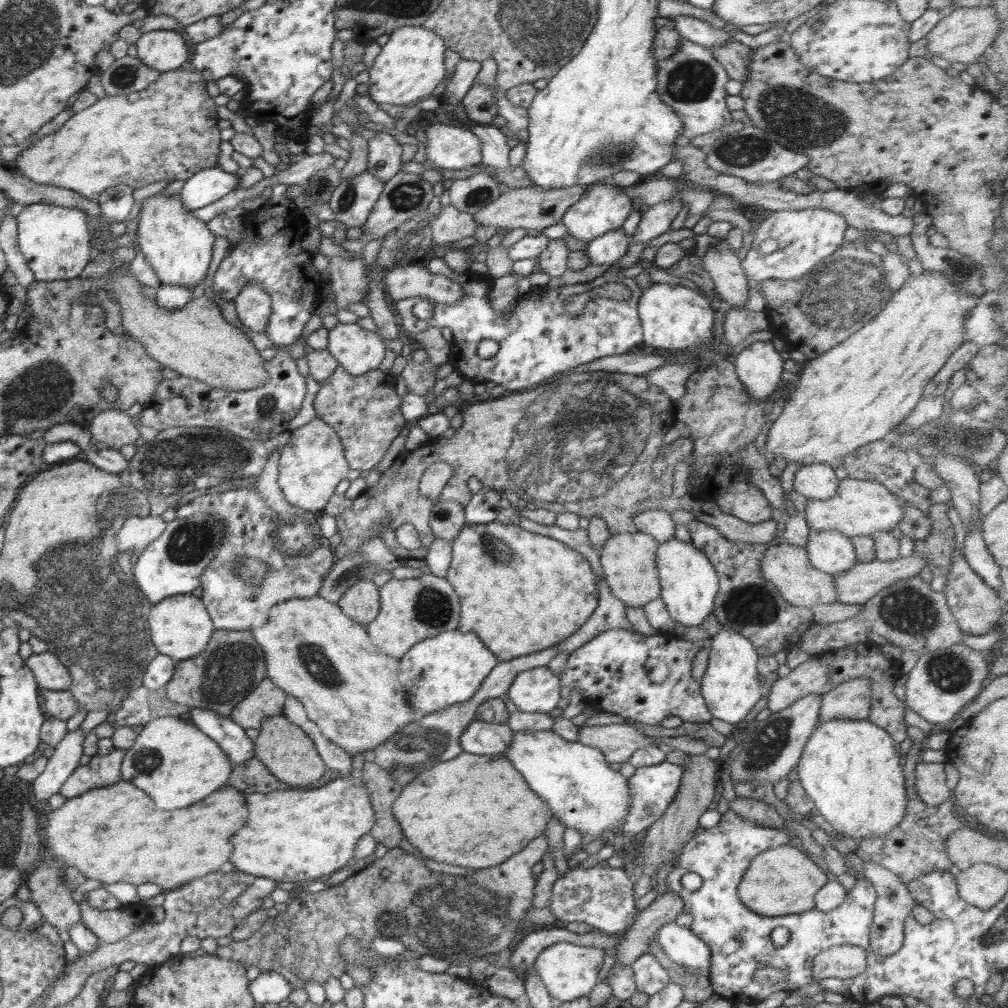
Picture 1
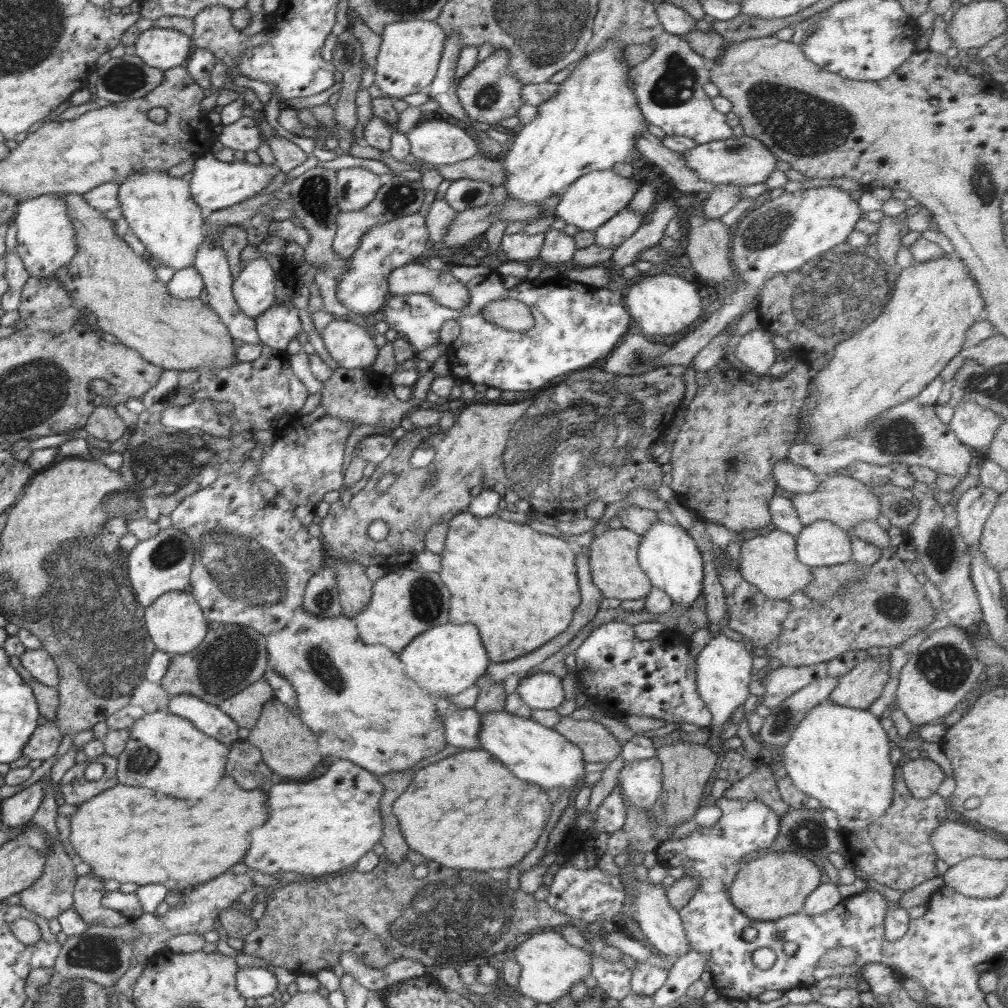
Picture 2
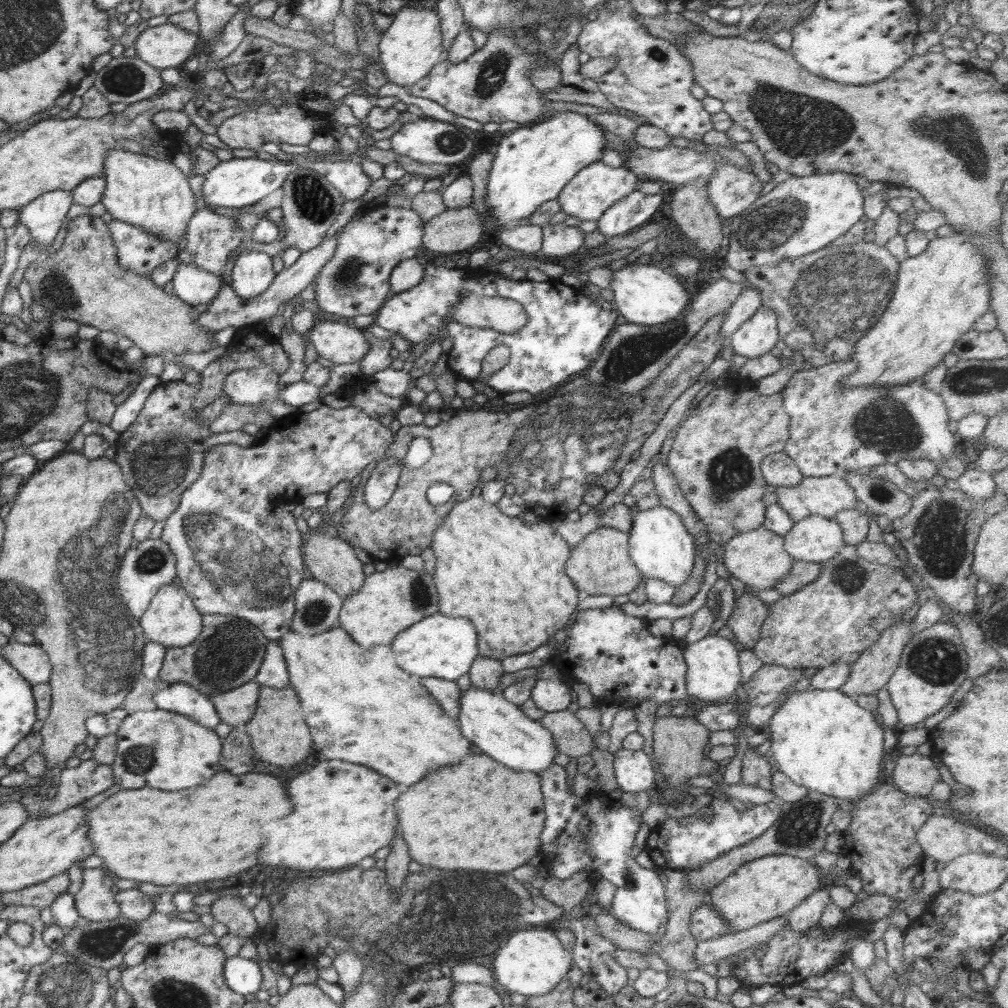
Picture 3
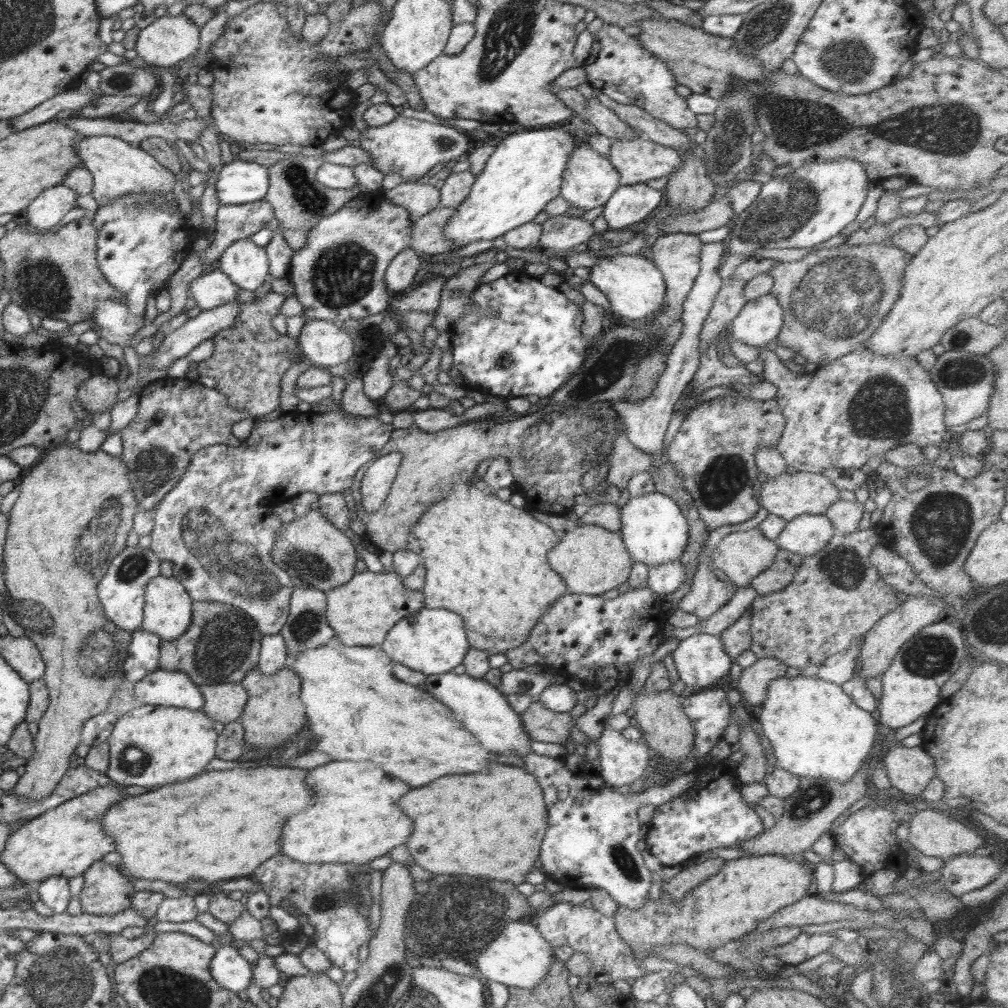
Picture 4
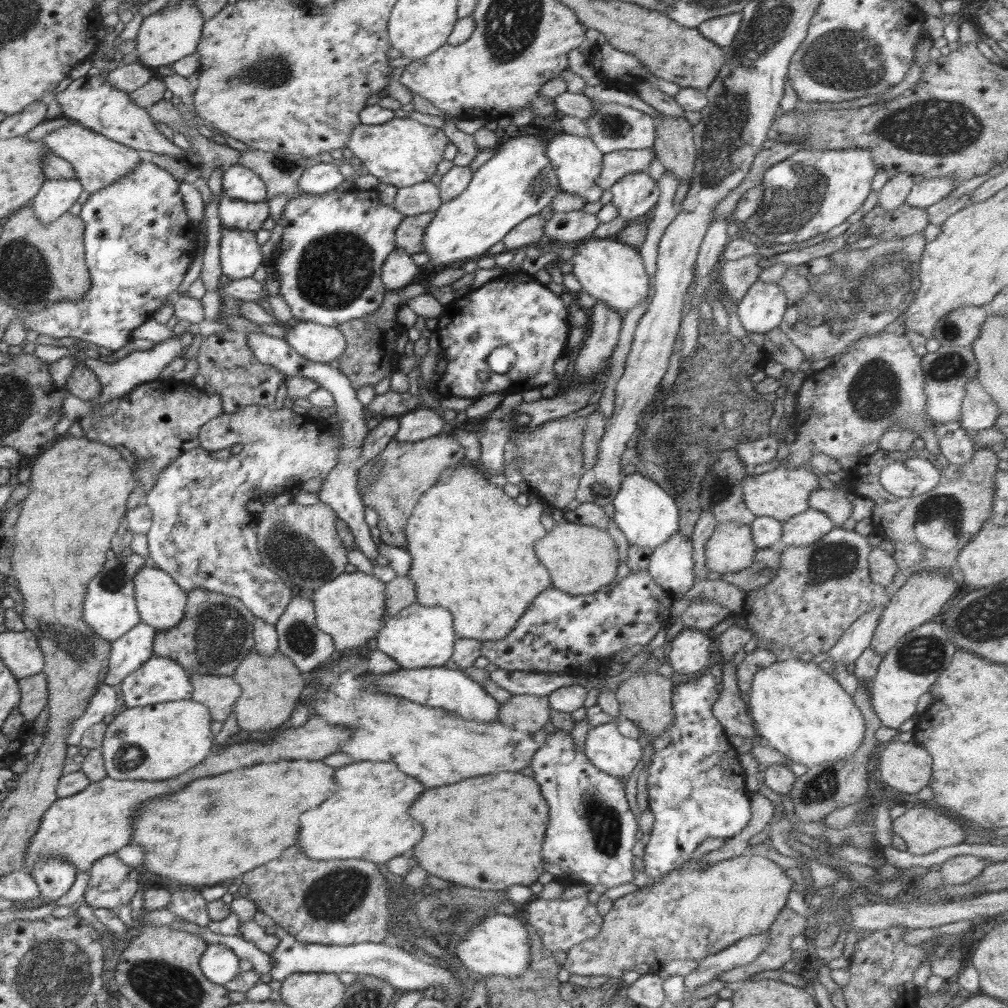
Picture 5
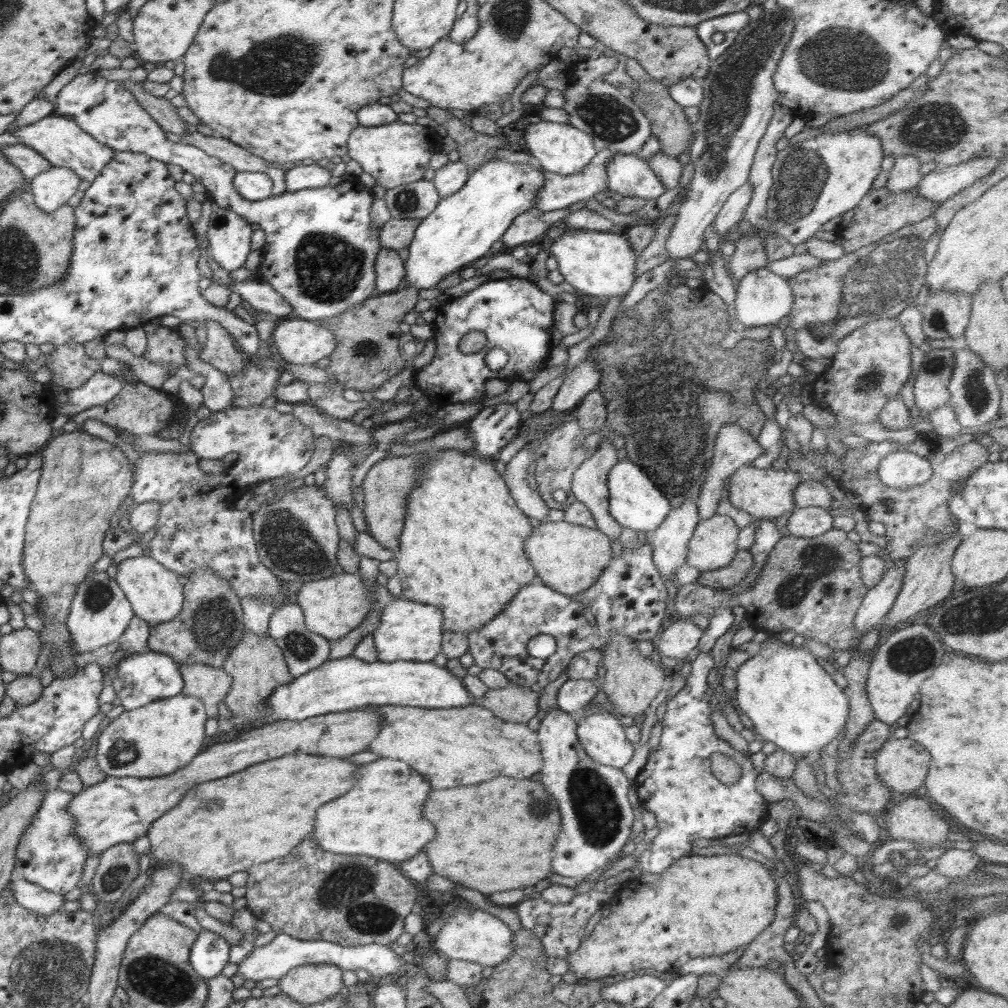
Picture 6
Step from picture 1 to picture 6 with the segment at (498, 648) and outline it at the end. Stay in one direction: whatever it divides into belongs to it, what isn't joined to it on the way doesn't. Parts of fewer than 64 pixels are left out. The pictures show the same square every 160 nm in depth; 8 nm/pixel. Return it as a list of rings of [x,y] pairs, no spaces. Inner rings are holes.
[[[456,449],[435,451],[435,455],[432,455],[431,459],[426,460],[423,464],[423,477],[419,480],[419,485],[407,496],[406,520],[404,520],[404,529],[400,536],[395,560],[398,565],[398,578],[402,583],[401,597],[438,607],[444,616],[444,631],[469,633],[480,627],[483,628],[486,623],[501,613],[501,610],[509,604],[510,600],[514,600],[514,596],[518,596],[520,588],[526,588],[528,584],[538,580],[536,571],[524,551],[526,539],[530,538],[532,532],[534,532],[534,528],[530,525],[529,518],[517,507],[509,488],[503,477],[496,471],[492,461],[484,460],[480,456],[467,455]]]

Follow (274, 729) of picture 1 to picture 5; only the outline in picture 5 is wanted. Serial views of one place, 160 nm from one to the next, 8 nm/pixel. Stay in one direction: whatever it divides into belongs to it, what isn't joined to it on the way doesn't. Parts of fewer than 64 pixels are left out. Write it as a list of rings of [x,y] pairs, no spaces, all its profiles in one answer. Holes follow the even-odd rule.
[[[279,651],[272,656],[250,652],[232,677],[241,688],[240,696],[233,704],[233,712],[237,725],[242,730],[270,731],[280,728],[290,718],[295,704],[301,702],[308,689],[308,683],[303,679],[300,669]]]

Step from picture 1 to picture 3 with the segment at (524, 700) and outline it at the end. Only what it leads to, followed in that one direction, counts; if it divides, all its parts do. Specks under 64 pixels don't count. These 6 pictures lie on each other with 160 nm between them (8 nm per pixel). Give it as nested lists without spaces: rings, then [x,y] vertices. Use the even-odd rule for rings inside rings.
[[[538,678],[530,698],[546,713],[566,710],[572,701],[568,687],[561,680],[554,678]]]

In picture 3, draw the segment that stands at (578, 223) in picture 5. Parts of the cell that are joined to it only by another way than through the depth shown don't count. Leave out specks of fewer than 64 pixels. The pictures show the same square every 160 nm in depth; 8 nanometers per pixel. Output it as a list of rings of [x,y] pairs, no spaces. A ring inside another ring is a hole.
[[[564,222],[541,227],[543,241],[541,250],[545,255],[553,258],[566,256],[584,249],[585,236],[587,235],[576,226],[568,226]]]

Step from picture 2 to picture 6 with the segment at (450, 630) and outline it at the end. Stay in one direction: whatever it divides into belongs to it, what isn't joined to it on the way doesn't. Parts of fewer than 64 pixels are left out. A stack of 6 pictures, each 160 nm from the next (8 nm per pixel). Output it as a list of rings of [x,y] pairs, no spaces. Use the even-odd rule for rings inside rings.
[[[382,578],[374,581],[371,592],[375,601],[381,606],[379,625],[371,634],[378,652],[378,661],[390,663],[406,660],[426,663],[432,662],[442,652],[444,616],[438,607],[410,601],[403,597],[394,600]]]

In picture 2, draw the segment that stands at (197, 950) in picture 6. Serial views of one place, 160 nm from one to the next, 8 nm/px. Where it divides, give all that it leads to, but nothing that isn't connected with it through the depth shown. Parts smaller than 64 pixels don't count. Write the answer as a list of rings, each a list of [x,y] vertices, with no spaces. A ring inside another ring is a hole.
[[[240,967],[235,975],[236,988],[244,999],[266,997],[277,989],[274,973],[263,967]]]

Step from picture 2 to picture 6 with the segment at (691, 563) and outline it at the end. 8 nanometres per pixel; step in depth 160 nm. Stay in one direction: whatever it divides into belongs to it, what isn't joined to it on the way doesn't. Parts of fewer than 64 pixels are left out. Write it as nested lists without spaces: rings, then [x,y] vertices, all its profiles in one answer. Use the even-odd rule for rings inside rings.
[[[627,458],[622,459],[608,471],[607,475],[610,516],[622,528],[651,535],[658,526],[661,526],[662,521],[668,518],[671,511],[670,501],[637,464]]]

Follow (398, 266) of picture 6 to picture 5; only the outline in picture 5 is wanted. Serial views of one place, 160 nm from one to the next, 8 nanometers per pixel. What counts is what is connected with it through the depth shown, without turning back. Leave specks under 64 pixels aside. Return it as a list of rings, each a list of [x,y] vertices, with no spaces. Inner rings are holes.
[[[394,247],[383,262],[381,281],[388,291],[403,289],[414,280],[418,267],[403,248]]]

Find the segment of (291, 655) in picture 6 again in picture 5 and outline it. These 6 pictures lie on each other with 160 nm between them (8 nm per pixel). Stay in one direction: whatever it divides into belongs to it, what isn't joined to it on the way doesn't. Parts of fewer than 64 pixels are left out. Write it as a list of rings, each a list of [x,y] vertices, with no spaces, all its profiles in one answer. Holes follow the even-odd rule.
[[[307,593],[290,600],[286,610],[275,624],[275,629],[279,644],[278,651],[300,669],[306,683],[313,678],[313,672],[318,667],[322,667],[324,662],[328,662],[334,654],[336,648],[334,641],[329,634],[322,632],[316,626],[314,603]]]

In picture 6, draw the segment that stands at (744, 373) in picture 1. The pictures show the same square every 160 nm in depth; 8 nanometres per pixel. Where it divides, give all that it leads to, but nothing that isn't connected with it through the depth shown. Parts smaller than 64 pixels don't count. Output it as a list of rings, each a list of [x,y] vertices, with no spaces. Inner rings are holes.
[[[768,267],[757,268],[736,282],[735,318],[744,326],[777,325],[782,318],[789,316],[793,307],[793,290],[789,281],[778,276]]]

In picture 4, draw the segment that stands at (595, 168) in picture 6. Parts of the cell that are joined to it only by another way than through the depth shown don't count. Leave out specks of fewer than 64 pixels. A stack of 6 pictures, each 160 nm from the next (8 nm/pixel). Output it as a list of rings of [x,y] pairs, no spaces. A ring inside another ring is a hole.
[[[644,137],[616,139],[610,150],[608,159],[620,175],[621,186],[668,178],[681,165],[679,151]]]

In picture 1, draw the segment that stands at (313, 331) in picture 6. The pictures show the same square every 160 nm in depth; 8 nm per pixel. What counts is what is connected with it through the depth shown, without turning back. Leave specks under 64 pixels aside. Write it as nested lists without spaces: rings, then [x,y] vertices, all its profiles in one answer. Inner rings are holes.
[[[339,323],[329,330],[327,349],[336,362],[354,376],[378,369],[386,354],[380,334],[364,330],[357,323]]]

